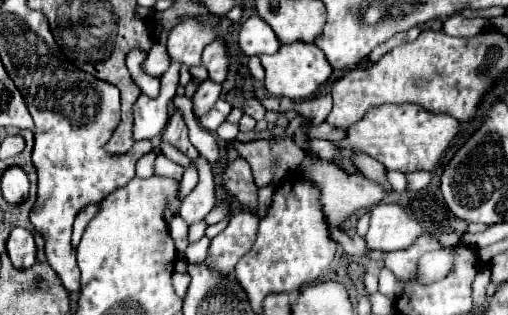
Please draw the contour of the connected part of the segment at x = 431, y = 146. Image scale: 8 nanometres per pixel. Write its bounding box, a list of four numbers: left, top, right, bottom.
[333,104,459,174]

